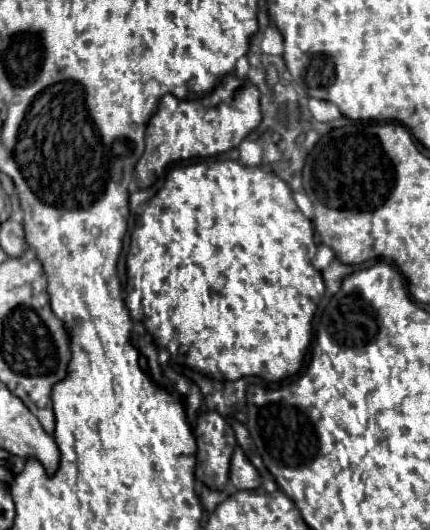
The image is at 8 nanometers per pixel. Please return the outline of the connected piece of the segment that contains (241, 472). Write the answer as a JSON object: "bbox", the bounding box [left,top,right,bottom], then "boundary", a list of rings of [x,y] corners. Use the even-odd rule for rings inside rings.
{"bbox":[229,447,261,489],"boundary":[[[237,447],[231,457],[231,475],[229,477],[237,489],[257,489],[261,485],[261,477],[257,473],[257,469],[251,465],[251,461],[247,459],[247,455],[243,453],[241,447]]]}

